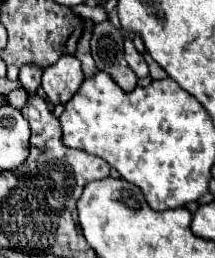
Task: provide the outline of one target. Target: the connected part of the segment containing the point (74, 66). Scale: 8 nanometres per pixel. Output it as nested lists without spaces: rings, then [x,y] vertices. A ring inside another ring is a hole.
[[[72,54],[62,56],[54,66],[48,66],[42,74],[42,88],[52,104],[68,102],[82,82],[84,72],[80,68],[80,60]]]

